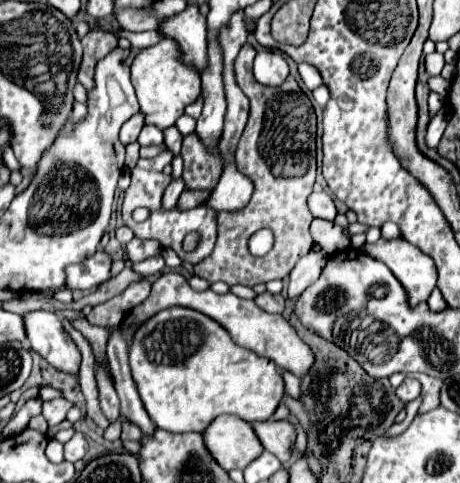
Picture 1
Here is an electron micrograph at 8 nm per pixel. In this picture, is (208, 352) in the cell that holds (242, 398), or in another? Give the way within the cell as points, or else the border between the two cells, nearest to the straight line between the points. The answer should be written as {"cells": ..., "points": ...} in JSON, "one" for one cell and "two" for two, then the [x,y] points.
{"cells":"one","points":[[231,377]]}

